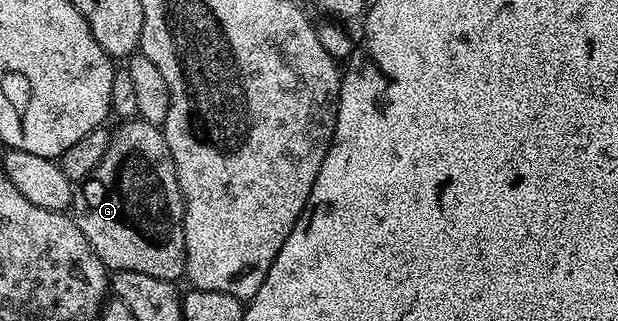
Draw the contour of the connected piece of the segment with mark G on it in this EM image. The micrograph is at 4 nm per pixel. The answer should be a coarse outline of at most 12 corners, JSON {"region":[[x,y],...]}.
{"region":[[123,121],[71,215],[105,268],[179,281],[184,195]]}

